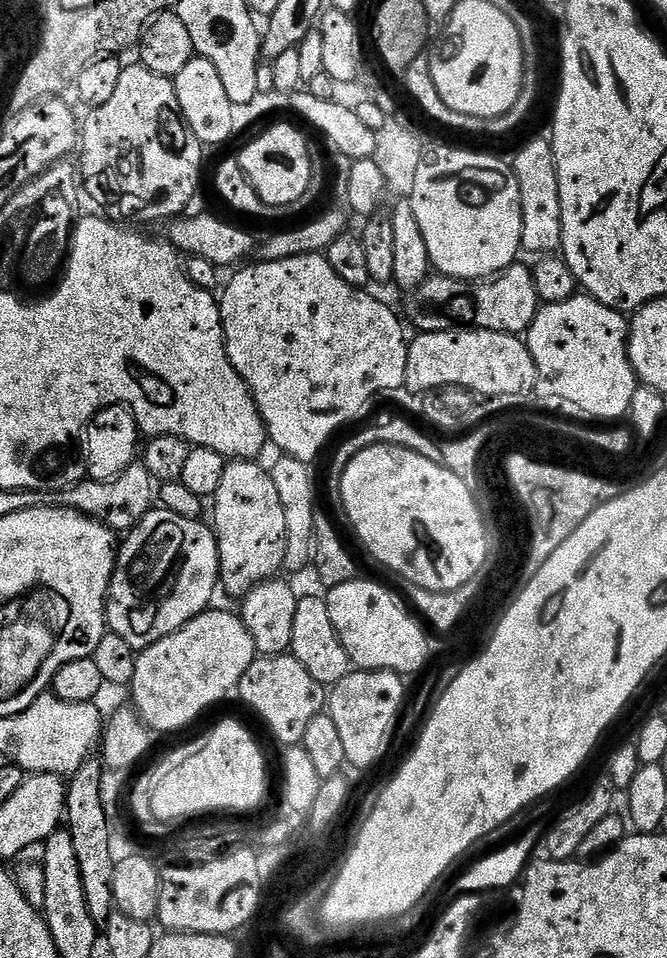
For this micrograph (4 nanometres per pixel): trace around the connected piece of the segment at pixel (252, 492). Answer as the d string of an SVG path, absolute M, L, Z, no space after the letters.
M229 459L225 463L214 503L216 505L213 508L211 505L210 516L212 512L211 523L220 555L219 587L223 591L225 588L235 598L242 598L254 590L254 586L263 580L273 579L283 569L286 558L286 510L282 510L271 471L256 460Z

